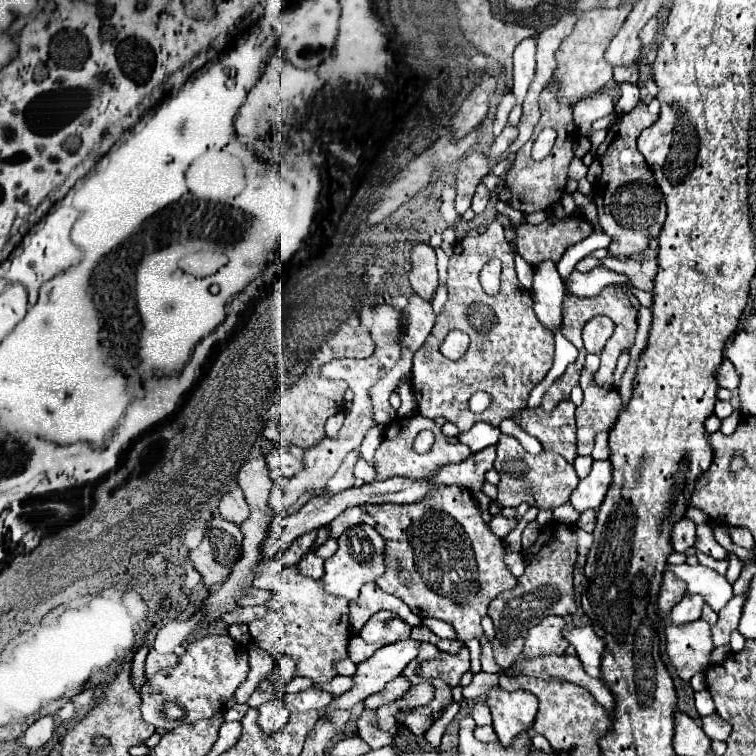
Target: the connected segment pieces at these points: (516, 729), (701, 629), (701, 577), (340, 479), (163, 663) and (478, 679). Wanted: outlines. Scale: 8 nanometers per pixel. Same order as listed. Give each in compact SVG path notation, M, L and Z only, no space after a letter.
M493 688L487 694L487 706L493 714L493 728L503 746L509 746L519 734L527 732L537 716L537 700L531 692L507 692Z
M695 620L683 626L667 626L667 656L681 680L691 680L697 672L709 668L715 650L711 626L705 620Z
M679 564L679 566L671 566L671 570L675 572L675 576L687 582L689 594L703 596L705 602L717 613L733 598L733 590L727 578L711 568L705 568L701 564L697 566Z
M351 450L345 456L343 464L339 466L339 470L333 474L333 478L329 478L327 486L323 488L323 496L331 498L331 496L335 496L335 494L339 494L339 492L343 492L343 490L347 490L347 488L353 486L353 482L355 482L353 468L355 468L357 460L359 460L359 452L357 450Z
M149 650L145 660L145 672L149 678L153 678L159 670L165 670L177 664L179 664L179 658L175 654L159 654L157 650Z
M479 672L479 674L473 676L473 682L471 682L467 688L463 688L463 696L465 696L465 700L481 698L481 696L485 696L495 684L497 684L497 676L495 676L495 674Z

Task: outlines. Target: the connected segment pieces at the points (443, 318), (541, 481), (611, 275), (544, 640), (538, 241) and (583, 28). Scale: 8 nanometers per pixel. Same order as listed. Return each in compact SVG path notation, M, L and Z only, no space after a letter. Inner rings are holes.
M497 220L487 226L483 234L465 236L455 244L455 252L449 258L447 292L449 298L437 316L431 334L413 358L411 386L419 404L419 414L427 418L443 416L461 432L471 430L475 422L487 422L499 428L503 420L513 418L527 406L529 392L549 372L553 364L553 334L537 320L531 292L517 280L513 250ZM491 258L503 262L501 290L495 296L485 294L479 284L479 272ZM451 330L461 330L471 338L467 352L455 362L439 352L439 346Z
M501 434L497 442L495 470L501 476L501 482L497 486L497 502L503 508L519 506L521 502L527 502L529 506L535 506L539 510L553 510L565 504L571 492L579 484L579 476L567 460L563 460L561 456L555 456L553 452L541 452L533 456L525 452L525 448L513 436L505 436L505 434Z
M597 266L593 270L585 272L585 274L573 270L571 276L567 278L565 286L567 286L569 294L575 294L575 296L595 296L605 286L625 286L625 288L629 288L631 294L637 296L637 300L643 306L651 306L651 298L653 298L651 294L647 294L643 290L637 290L625 274L619 274L615 270L609 270L607 266Z
M547 616L537 624L535 628L529 630L529 636L523 646L523 656L527 660L547 656L547 654L565 654L569 652L567 640L563 640L561 630L565 628L565 620L559 616Z
M573 214L573 216L567 216L567 218L557 218L557 216L547 216L547 220L543 220L539 226L533 226L529 222L523 222L515 228L517 232L517 238L515 238L515 246L517 246L517 252L525 258L527 264L531 264L533 268L537 268L541 262L545 260L551 260L551 262L559 262L559 258L563 256L563 252L585 240L587 236L591 236L593 232L593 226L589 224L589 220L581 214Z
M623 4L611 10L589 10L585 14L579 16L573 32L569 38L565 38L555 54L557 60L557 70L555 70L555 78L561 80L561 88L558 92L559 102L571 105L585 98L598 93L605 88L607 82L613 78L613 70L611 66L605 62L603 54L607 50L607 44L617 36L617 32L621 30L623 22L627 20L627 14L631 10L627 10Z

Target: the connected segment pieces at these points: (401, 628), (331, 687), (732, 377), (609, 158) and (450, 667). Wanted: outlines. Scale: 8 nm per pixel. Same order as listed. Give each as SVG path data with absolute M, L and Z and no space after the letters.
M381 610L369 618L369 622L361 628L359 636L369 644L377 642L391 644L395 640L411 636L411 626L405 620L401 620L397 614Z
M335 676L331 682L325 682L325 684L319 684L317 688L321 688L321 690L327 690L327 692L331 692L333 696L341 696L343 692L347 692L347 690L351 690L353 688L353 678L351 676Z
M723 360L723 364L721 364L721 376L719 376L719 386L723 386L723 388L727 388L727 390L737 390L737 386L739 386L739 374L735 372L735 366L731 364L731 360Z
M639 104L629 116L623 114L607 132L607 138L597 148L597 158L603 166L601 178L593 186L593 200L599 212L599 224L605 234L613 238L609 252L611 254L641 254L649 240L655 238L665 222L665 204L663 194L649 170L645 158L637 152L639 134L657 122L657 116L649 114L647 104Z
M463 646L459 654L445 654L439 660L431 660L431 662L423 662L417 672L425 678L435 676L441 678L443 682L447 682L449 686L457 686L461 676L465 672L469 672L469 650Z

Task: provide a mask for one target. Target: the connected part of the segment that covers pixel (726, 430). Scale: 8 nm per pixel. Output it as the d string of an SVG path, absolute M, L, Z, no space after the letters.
M734 410L728 418L723 420L720 431L725 436L730 436L735 431L741 419L740 413L740 410Z

